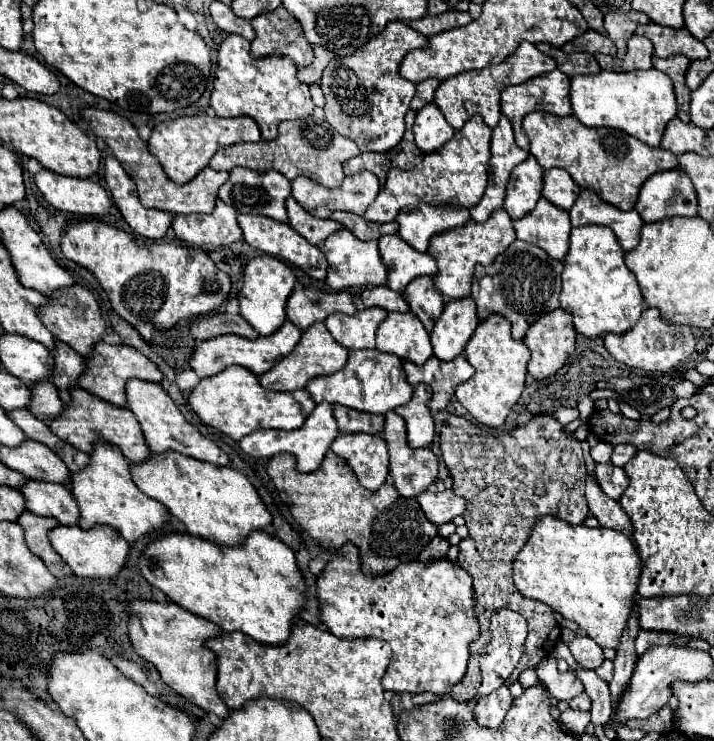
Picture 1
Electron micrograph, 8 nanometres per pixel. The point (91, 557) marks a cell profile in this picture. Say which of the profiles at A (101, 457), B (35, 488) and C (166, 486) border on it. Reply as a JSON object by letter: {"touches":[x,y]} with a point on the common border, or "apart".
{"A":{"touches":[105,524]},"B":{"touches":[68,525]},"C":"apart"}

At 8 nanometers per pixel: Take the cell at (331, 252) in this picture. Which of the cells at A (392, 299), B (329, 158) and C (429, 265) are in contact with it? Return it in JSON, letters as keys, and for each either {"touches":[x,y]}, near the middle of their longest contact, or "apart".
{"A":{"touches":[374,285]},"B":"apart","C":{"touches":[382,261]}}

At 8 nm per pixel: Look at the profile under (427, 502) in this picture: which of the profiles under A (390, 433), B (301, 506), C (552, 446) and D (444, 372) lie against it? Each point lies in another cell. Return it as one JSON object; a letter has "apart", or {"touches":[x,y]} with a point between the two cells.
{"A":{"touches":[422,491]},"B":{"touches":[424,512]},"C":{"touches":[462,498]},"D":"apart"}

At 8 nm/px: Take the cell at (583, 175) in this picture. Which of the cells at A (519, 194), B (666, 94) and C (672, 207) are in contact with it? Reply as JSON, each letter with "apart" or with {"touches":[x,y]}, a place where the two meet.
{"A":{"touches":[537,161]},"B":{"touches":[615,128]},"C":{"touches":[647,179]}}

